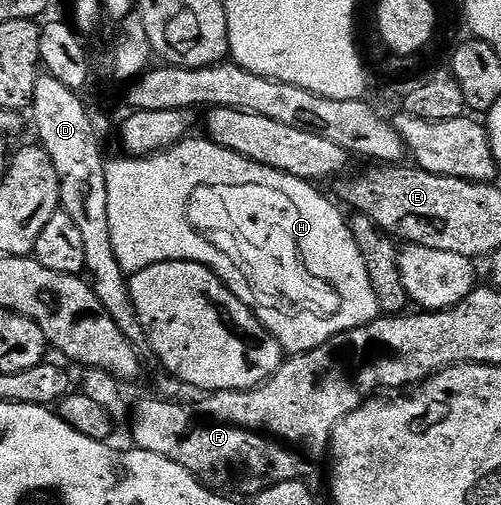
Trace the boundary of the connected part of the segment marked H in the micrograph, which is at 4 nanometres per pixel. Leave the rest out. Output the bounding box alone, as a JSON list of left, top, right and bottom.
[106,138,379,354]

